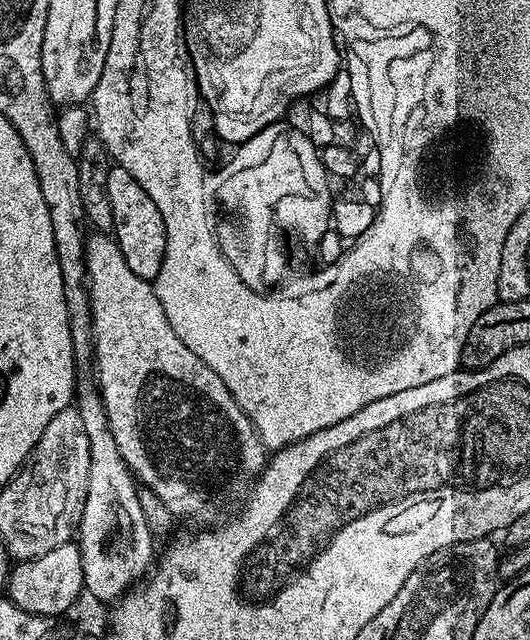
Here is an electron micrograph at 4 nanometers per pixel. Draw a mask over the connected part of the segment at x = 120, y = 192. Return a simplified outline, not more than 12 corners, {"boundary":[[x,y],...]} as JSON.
{"boundary":[[111,166],[113,238],[136,277],[157,280],[166,258],[158,203]]}

